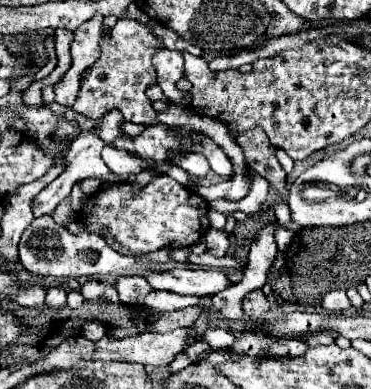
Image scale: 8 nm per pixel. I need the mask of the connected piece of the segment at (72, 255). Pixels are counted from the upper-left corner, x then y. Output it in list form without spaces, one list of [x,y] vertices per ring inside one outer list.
[[[41,215],[31,221],[31,225],[25,229],[21,241],[19,241],[19,261],[21,265],[39,275],[53,275],[53,277],[81,277],[81,275],[111,275],[123,269],[139,269],[139,271],[161,271],[165,265],[173,265],[175,259],[171,257],[171,251],[159,249],[147,255],[129,257],[121,255],[119,251],[111,249],[107,241],[101,235],[89,233],[83,229],[81,233],[73,235],[67,229],[59,227],[51,215]]]

